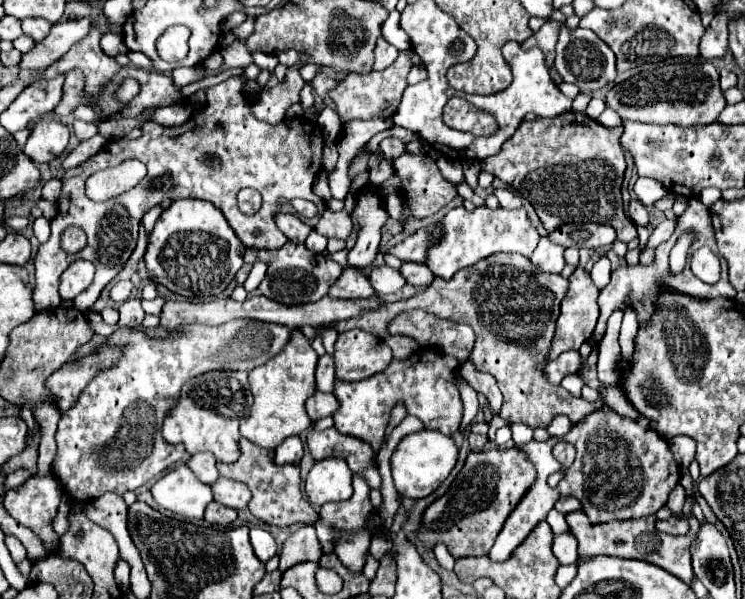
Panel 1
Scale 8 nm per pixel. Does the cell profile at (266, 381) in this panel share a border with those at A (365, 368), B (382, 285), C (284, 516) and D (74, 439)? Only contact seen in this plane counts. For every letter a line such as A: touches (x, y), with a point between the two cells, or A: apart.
A: apart
B: apart
C: touches (257, 444)
D: touches (275, 354)

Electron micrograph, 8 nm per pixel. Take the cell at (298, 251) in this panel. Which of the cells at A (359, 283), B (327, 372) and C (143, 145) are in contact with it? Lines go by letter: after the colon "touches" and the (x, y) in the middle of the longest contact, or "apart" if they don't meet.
A: touches (334, 282)
B: apart
C: touches (266, 248)

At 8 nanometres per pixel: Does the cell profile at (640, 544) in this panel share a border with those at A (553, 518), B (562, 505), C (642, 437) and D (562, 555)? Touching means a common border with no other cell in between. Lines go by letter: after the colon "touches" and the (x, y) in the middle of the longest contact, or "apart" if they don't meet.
A: touches (567, 523)
B: touches (574, 511)
C: touches (614, 519)
D: touches (575, 541)

